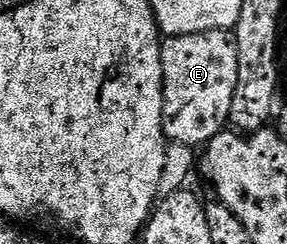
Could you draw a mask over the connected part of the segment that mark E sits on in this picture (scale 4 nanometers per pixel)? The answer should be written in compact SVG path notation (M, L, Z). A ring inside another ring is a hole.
M227 31L175 36L161 47L163 64L163 128L172 143L205 145L225 129L237 84L237 50Z

